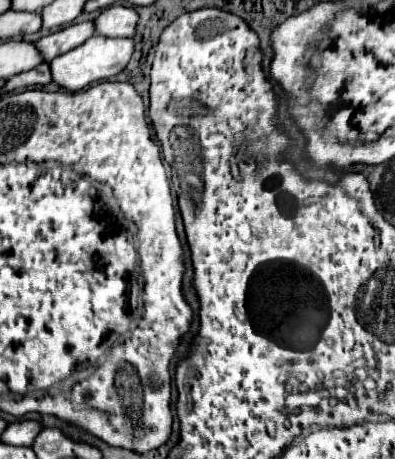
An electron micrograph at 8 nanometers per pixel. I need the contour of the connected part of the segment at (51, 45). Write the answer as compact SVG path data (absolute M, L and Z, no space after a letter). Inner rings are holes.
M82 22L82 24L72 24L64 30L58 30L54 34L48 34L36 42L36 48L44 56L46 62L56 58L58 54L64 54L80 44L84 44L88 38L96 34L94 22Z

